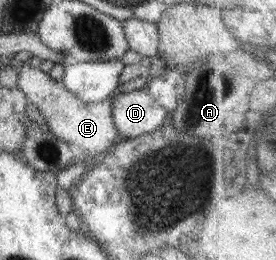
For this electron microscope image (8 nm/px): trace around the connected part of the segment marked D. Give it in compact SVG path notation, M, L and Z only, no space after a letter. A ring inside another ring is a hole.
M145 88L116 92L112 101L112 117L121 139L153 132L168 122L170 111L157 104Z

